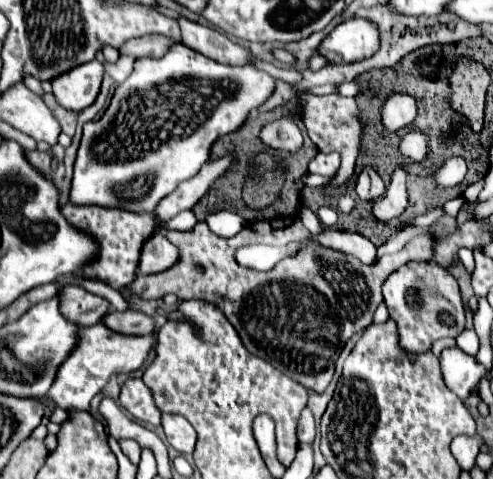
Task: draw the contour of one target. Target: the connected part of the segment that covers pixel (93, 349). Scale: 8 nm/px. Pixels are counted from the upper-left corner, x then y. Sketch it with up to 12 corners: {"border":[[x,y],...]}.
{"border":[[84,328],[50,400],[90,410],[116,374],[142,368],[156,338]]}

